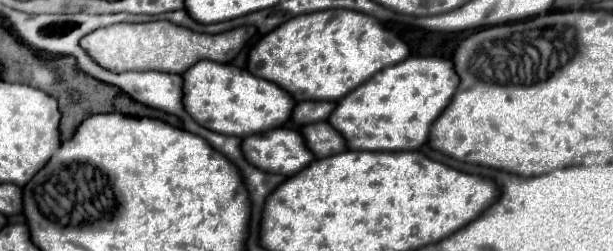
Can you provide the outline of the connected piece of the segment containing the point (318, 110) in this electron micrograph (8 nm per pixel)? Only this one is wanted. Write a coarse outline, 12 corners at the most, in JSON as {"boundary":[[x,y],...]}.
{"boundary":[[298,102],[292,120],[328,120],[336,102]]}

